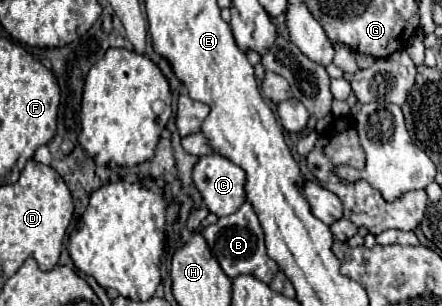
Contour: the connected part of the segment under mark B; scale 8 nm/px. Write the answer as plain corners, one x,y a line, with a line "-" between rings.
245,202
237,212
233,212
231,216
223,216
219,218
217,224
203,228
203,238
209,246
209,250
213,252
213,256
217,258
219,266
223,268
223,272
229,278
237,278
241,274
251,274
257,280
269,284
273,280
273,276
279,272
279,266
275,260
271,260
267,256
267,248
265,248
265,236
259,224
259,218
253,210
253,206
249,202

